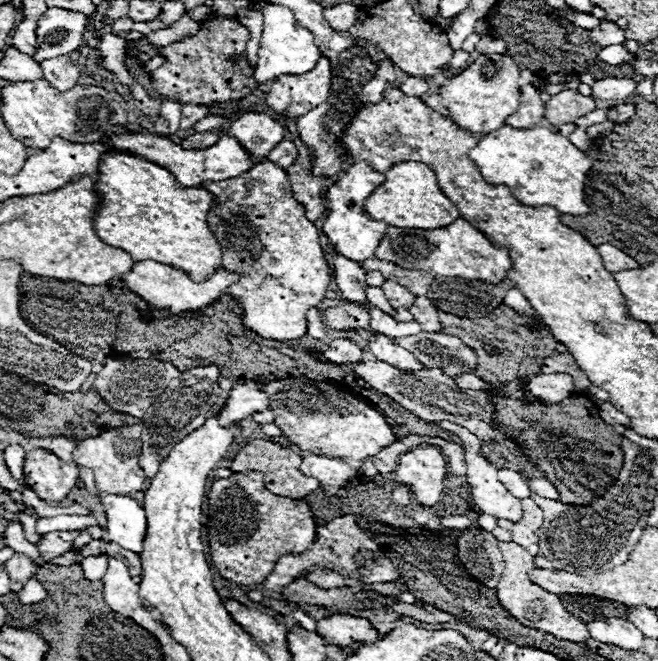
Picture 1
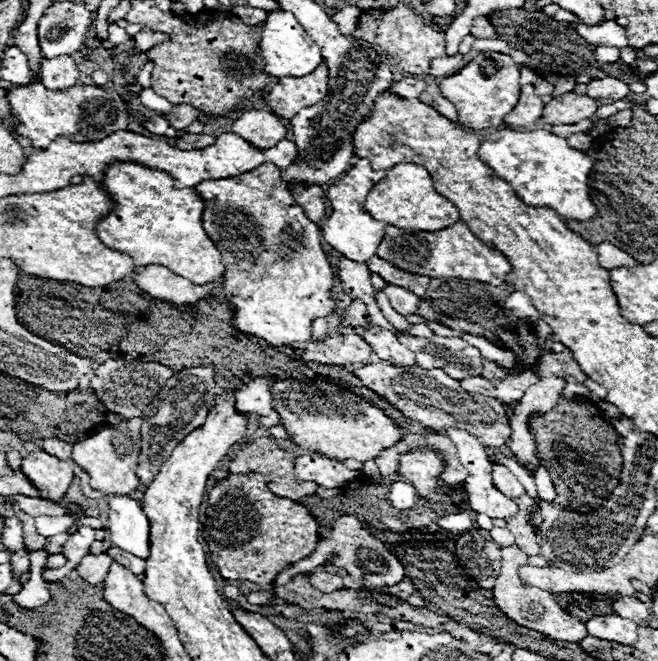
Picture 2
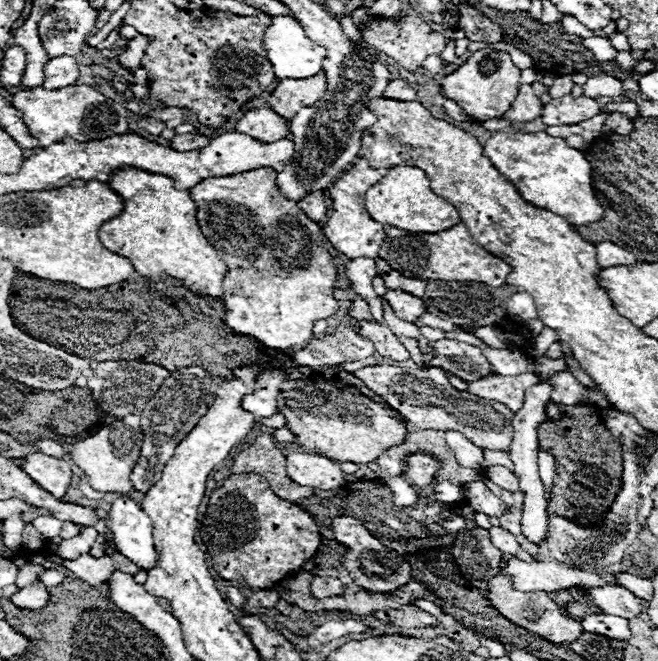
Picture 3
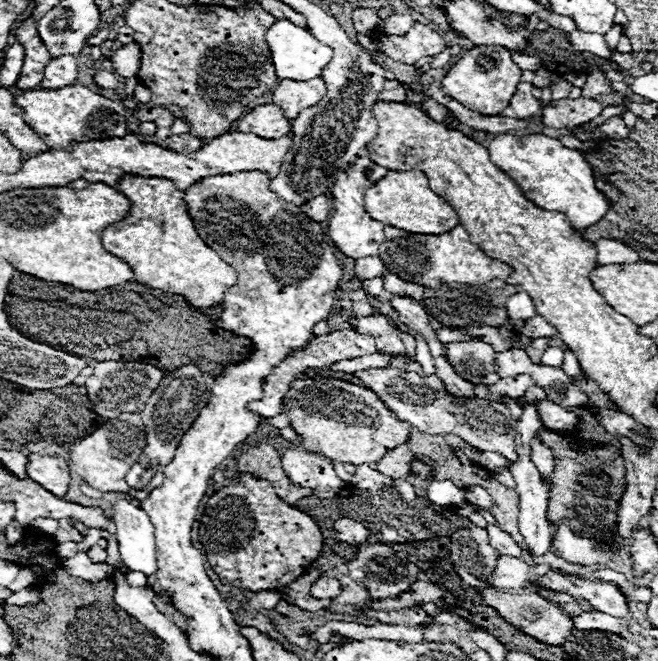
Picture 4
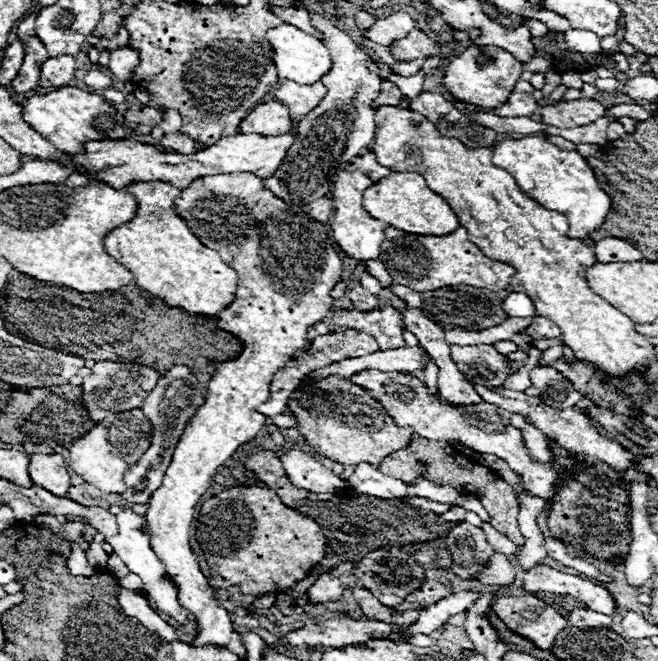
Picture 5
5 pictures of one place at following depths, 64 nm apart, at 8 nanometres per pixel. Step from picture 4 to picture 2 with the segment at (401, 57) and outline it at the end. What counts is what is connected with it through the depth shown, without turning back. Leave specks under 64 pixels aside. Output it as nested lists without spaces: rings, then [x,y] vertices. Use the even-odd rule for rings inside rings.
[[[402,2],[390,12],[364,10],[354,34],[358,38],[364,38],[366,42],[370,42],[378,52],[392,56],[396,60],[396,64],[410,74],[428,74],[430,60],[446,56],[444,34],[436,32],[432,26],[426,26],[422,16],[416,14],[414,10],[410,10],[408,6],[404,6]]]

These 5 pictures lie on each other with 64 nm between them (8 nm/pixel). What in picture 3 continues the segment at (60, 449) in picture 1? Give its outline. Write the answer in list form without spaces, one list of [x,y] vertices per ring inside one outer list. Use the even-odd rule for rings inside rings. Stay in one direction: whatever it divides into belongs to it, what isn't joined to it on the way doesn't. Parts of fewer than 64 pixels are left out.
[[[37,440],[34,444],[34,450],[48,454],[48,456],[54,456],[54,458],[65,458],[68,455],[64,443],[53,440]]]

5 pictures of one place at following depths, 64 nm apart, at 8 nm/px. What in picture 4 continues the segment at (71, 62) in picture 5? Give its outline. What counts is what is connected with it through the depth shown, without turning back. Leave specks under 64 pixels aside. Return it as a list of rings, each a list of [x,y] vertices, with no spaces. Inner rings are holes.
[[[66,54],[66,56],[58,56],[58,58],[50,58],[46,68],[44,68],[44,80],[42,80],[42,88],[64,88],[64,86],[72,86],[76,80],[76,58]]]

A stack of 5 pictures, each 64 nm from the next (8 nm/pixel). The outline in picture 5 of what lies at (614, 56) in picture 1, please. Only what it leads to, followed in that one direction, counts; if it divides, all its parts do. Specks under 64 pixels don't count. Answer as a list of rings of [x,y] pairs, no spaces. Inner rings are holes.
[[[570,28],[570,30],[564,32],[564,42],[572,52],[590,52],[590,54],[602,52],[600,38],[594,32],[588,32],[588,30],[572,30]]]

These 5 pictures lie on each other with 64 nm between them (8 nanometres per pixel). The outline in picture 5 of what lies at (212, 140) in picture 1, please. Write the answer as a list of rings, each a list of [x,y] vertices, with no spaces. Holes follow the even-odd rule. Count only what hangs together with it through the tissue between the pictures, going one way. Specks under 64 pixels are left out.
[[[164,134],[160,140],[160,146],[166,152],[178,152],[178,154],[190,154],[196,152],[196,142],[182,134]]]

